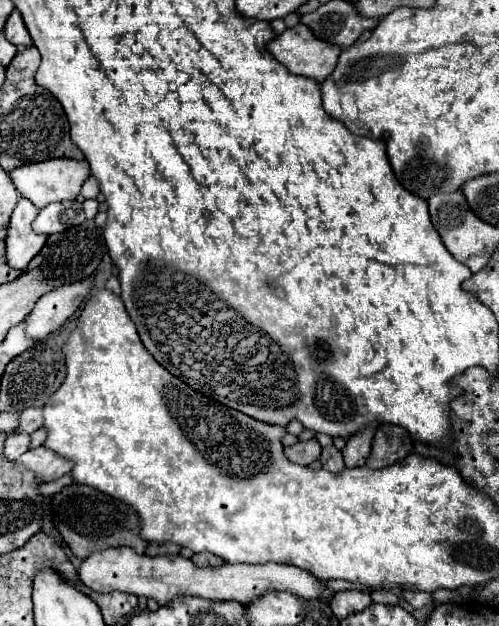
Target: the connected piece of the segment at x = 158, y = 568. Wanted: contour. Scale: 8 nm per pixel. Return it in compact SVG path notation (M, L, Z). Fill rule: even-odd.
M117 547L117 549L107 549L89 555L79 567L79 579L89 589L99 593L107 593L107 591L133 593L137 597L147 597L147 599L153 597L159 605L167 605L177 595L197 595L197 597L207 597L211 601L239 601L241 605L247 605L253 597L263 595L267 589L289 591L305 599L323 599L325 595L325 587L321 585L319 579L291 565L223 563L219 567L211 567L211 565L199 567L191 559L185 559L181 555L149 557L145 553L143 555L135 553L131 547Z

